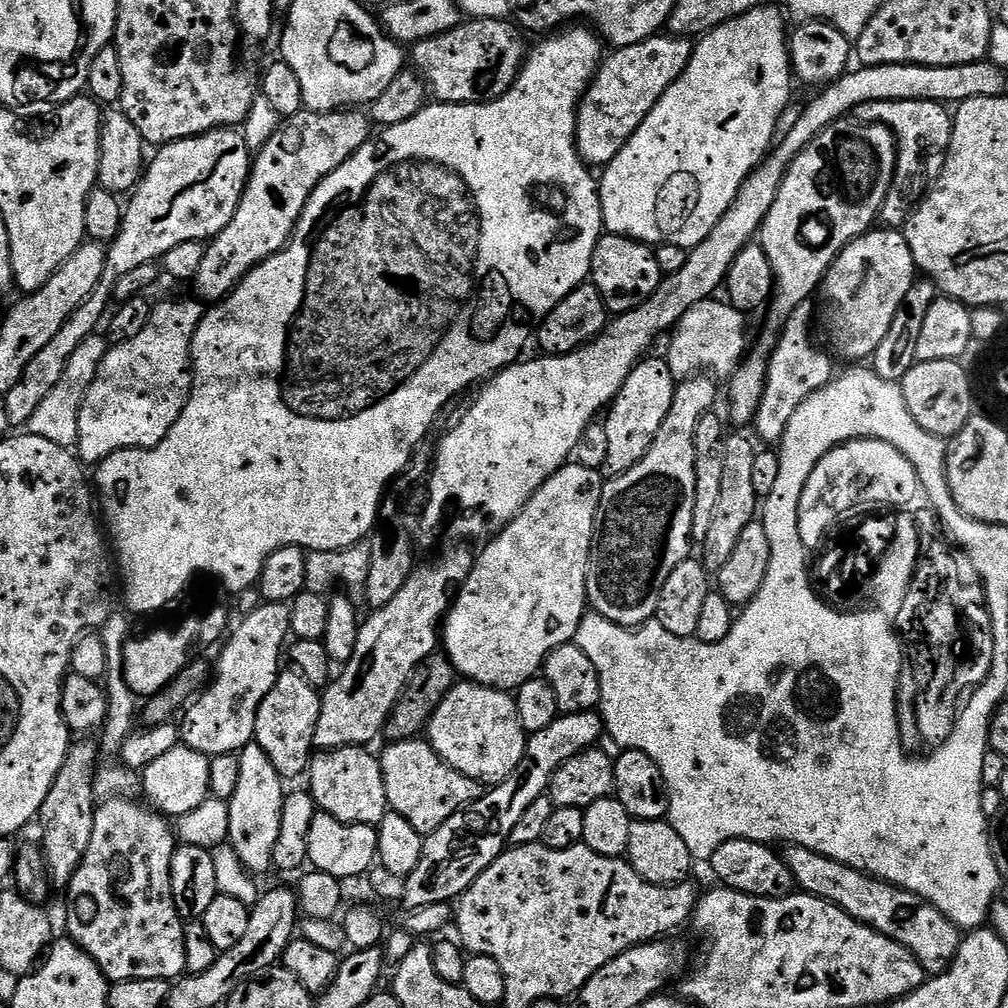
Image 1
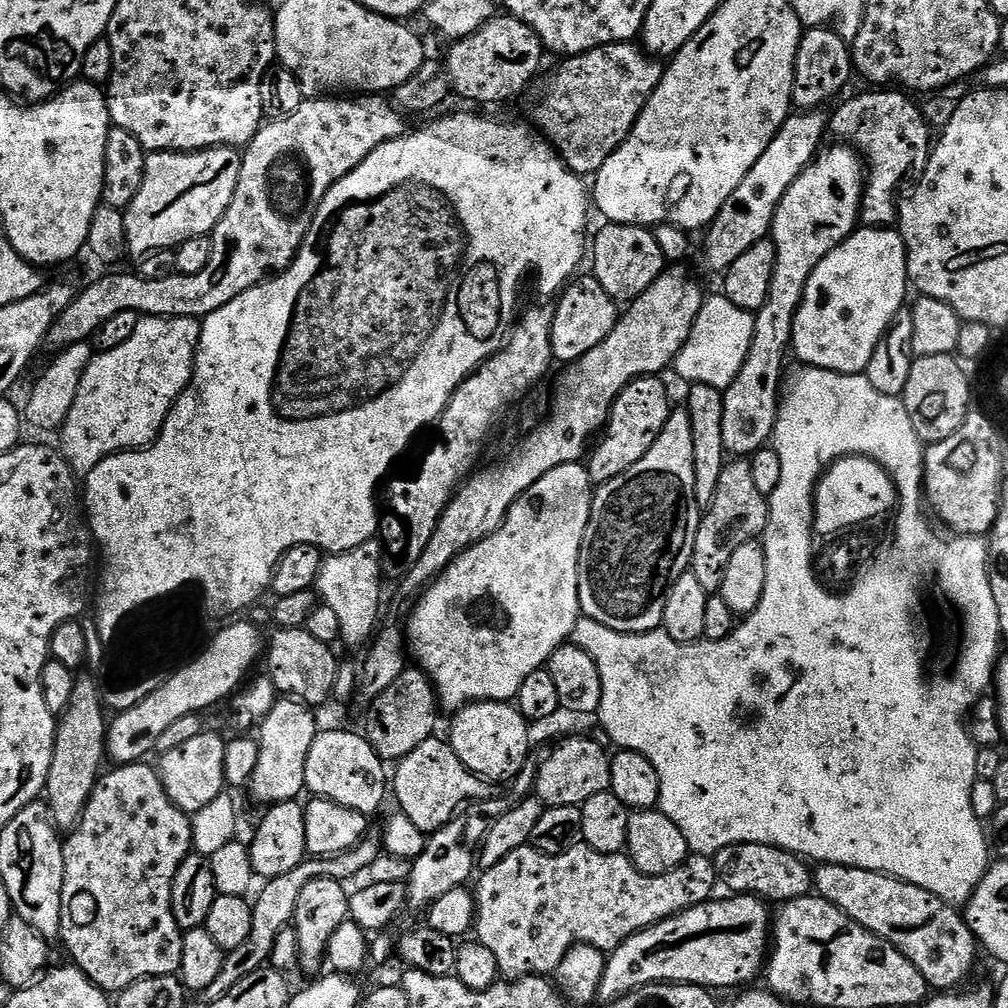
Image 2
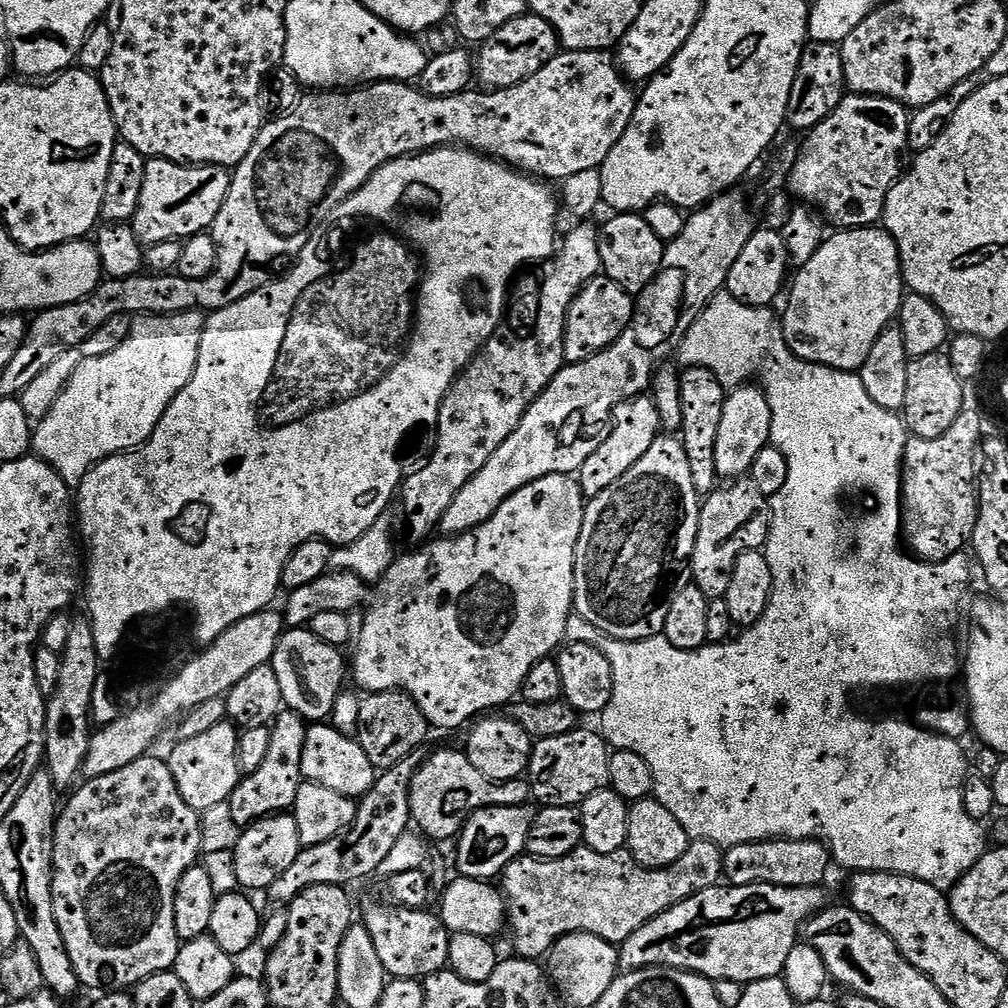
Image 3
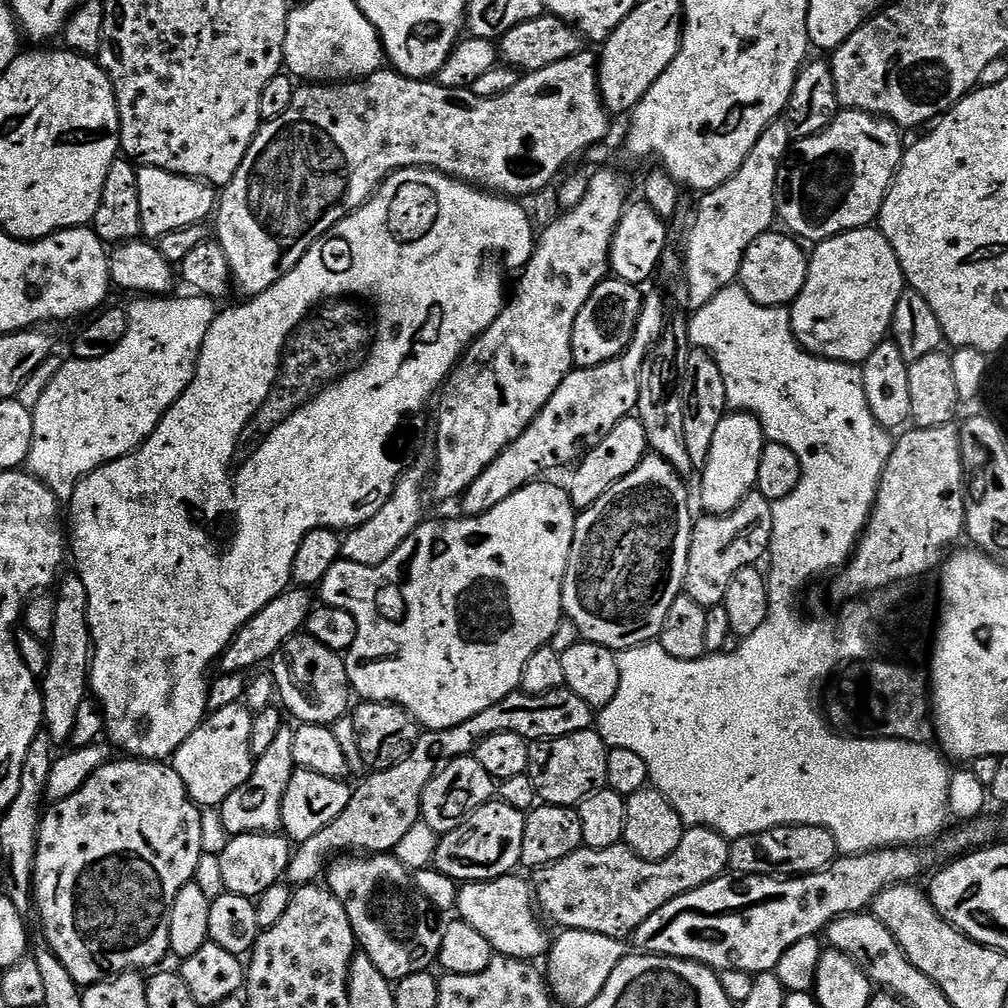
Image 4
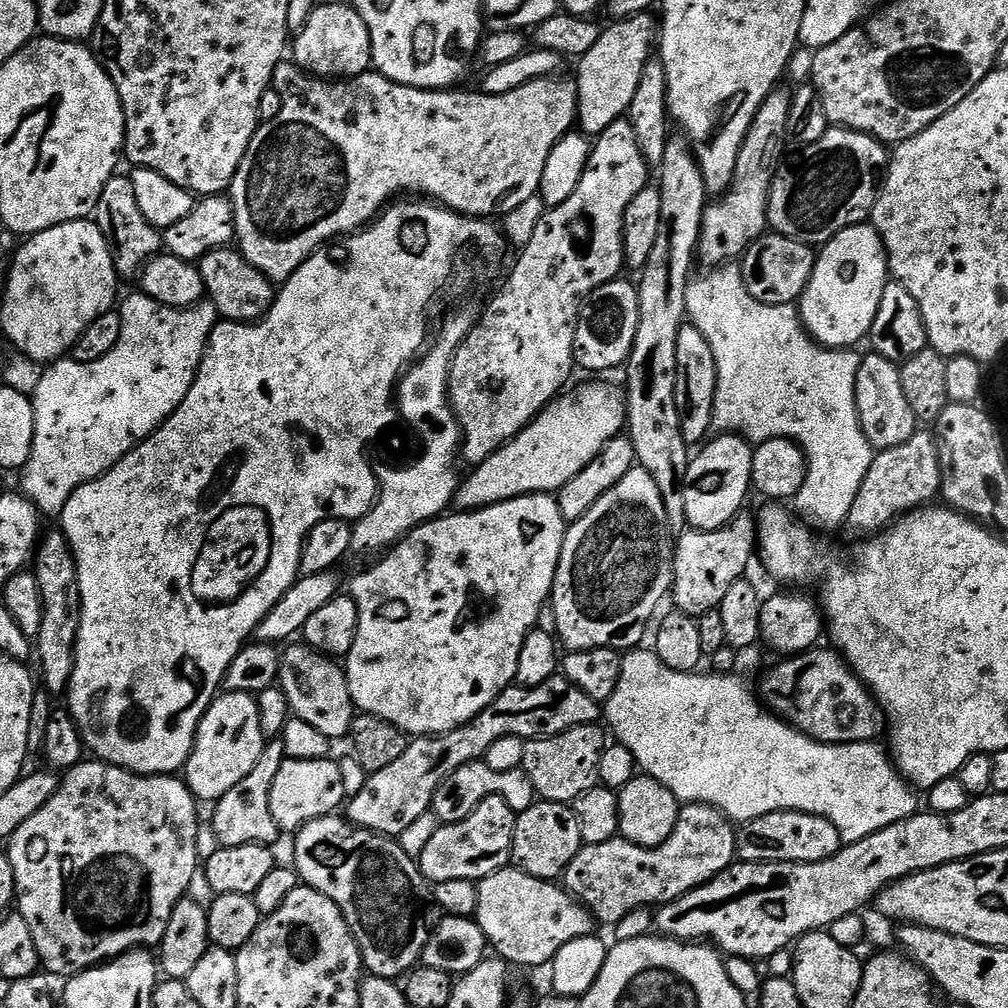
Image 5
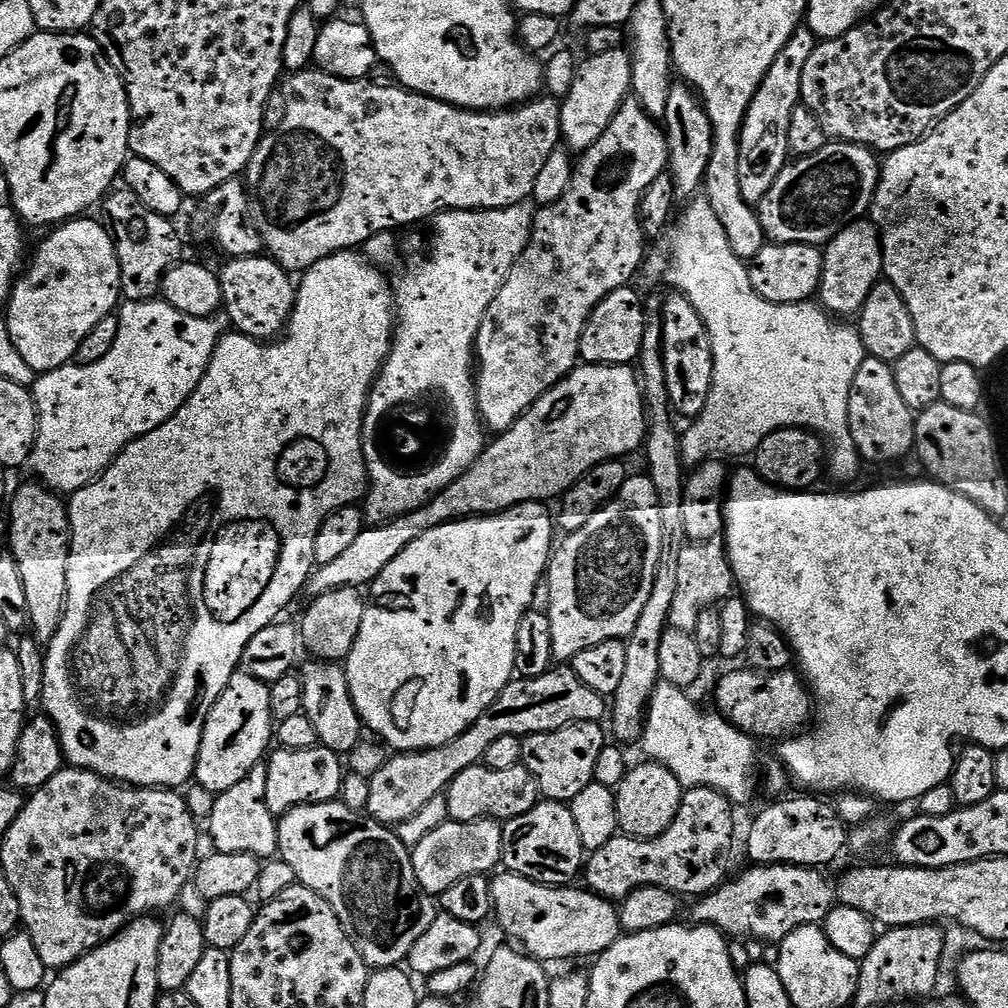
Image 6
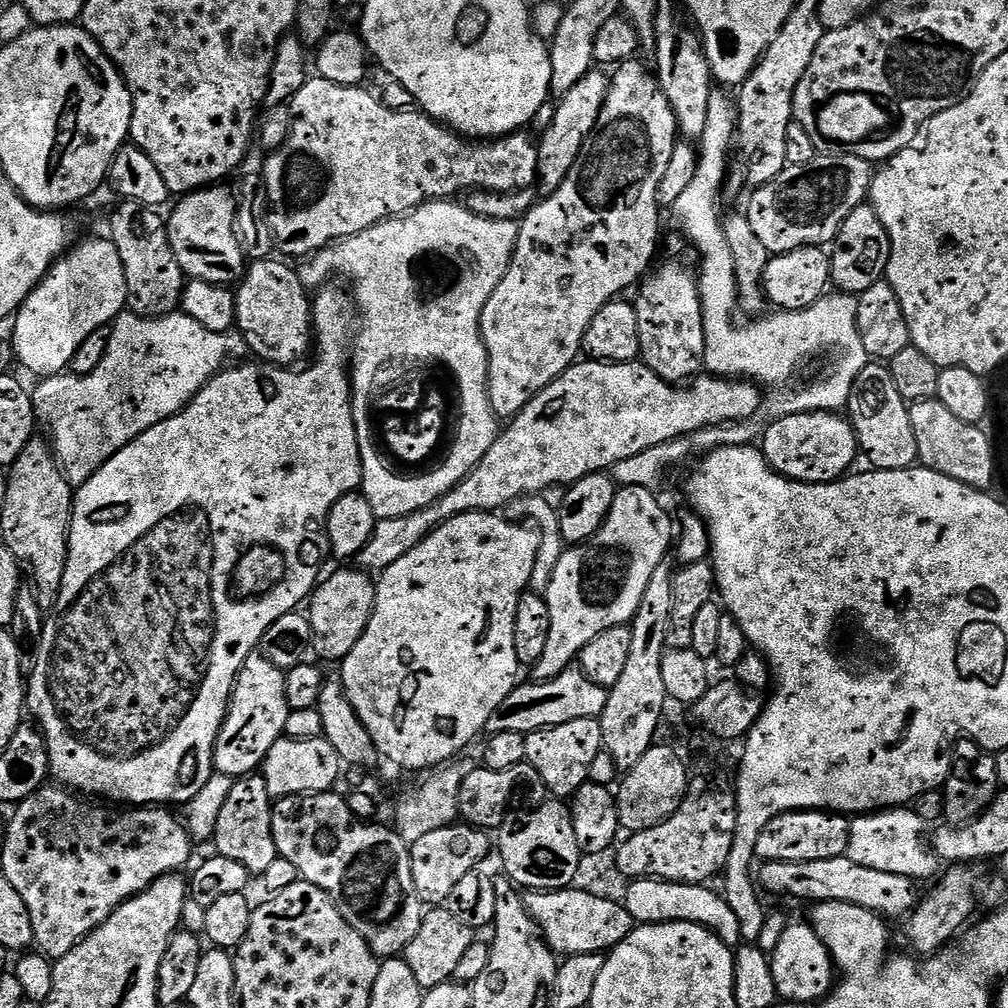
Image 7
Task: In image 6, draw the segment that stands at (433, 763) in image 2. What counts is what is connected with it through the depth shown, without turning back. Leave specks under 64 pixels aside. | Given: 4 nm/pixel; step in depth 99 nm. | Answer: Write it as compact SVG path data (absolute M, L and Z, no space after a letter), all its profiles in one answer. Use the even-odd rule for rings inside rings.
M483 763L470 766L462 770L462 774L454 778L454 782L448 784L446 795L448 820L458 824L475 820L507 822L526 814L526 810L530 810L538 800L536 780L523 764L510 766L510 770L490 770Z

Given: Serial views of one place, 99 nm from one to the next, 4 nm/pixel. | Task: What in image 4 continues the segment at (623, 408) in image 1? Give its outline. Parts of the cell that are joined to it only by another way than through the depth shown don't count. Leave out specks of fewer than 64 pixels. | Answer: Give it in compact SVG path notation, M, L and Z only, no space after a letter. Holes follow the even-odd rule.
M633 414L627 416L625 420L620 420L602 442L595 444L593 448L587 449L580 457L578 463L571 469L572 477L566 481L568 496L577 510L583 510L594 506L610 486L622 482L626 474L630 474L639 466L644 457L649 455L650 449L646 430L642 430L642 422L639 416Z

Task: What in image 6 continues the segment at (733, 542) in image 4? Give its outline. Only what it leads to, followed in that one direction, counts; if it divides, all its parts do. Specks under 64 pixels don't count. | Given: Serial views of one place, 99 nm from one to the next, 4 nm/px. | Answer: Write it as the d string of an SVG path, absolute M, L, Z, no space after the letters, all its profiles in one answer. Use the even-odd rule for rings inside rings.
M719 539L685 543L682 554L678 554L678 587L670 606L668 627L695 633L702 610L717 607L733 592L734 577L727 547Z

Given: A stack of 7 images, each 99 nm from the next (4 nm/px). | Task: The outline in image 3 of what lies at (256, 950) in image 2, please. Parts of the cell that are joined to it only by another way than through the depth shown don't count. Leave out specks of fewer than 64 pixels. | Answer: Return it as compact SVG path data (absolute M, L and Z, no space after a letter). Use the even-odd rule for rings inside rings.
M423 751L411 752L402 762L393 768L385 768L376 777L371 790L362 797L356 809L356 821L340 835L330 838L330 842L322 842L313 848L304 848L294 858L294 866L281 874L278 882L274 882L266 890L277 900L277 905L291 904L302 890L310 890L310 886L323 884L339 884L349 886L355 880L364 880L367 876L376 876L379 873L386 854L402 838L404 832L409 831L412 824L412 811L410 810L410 786L414 774L419 770L426 759Z

